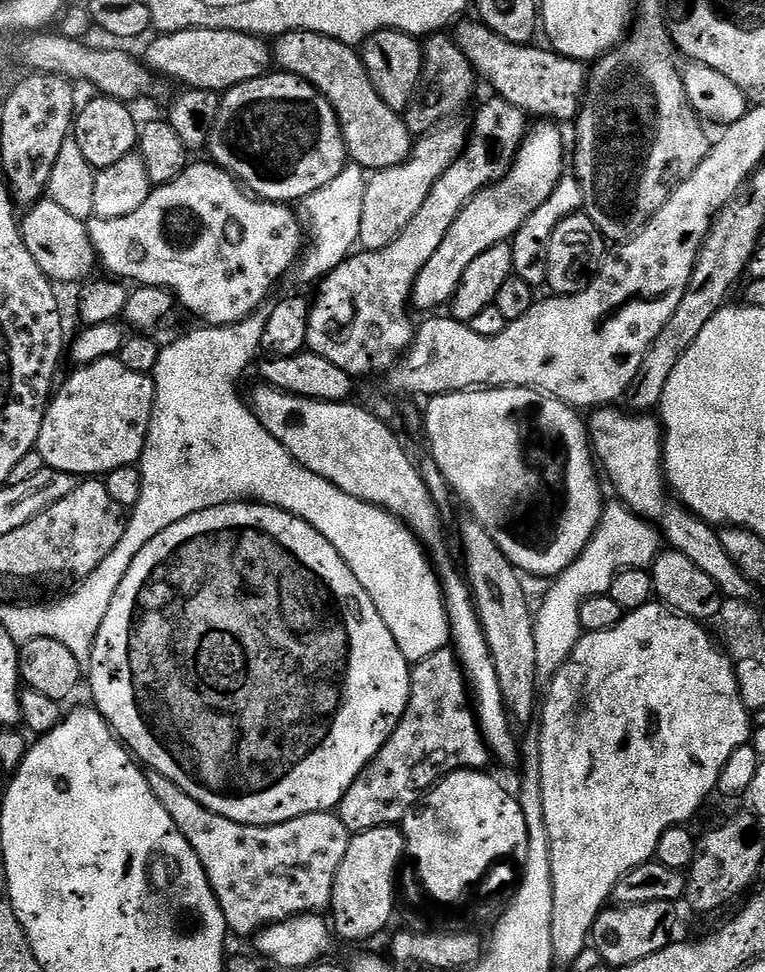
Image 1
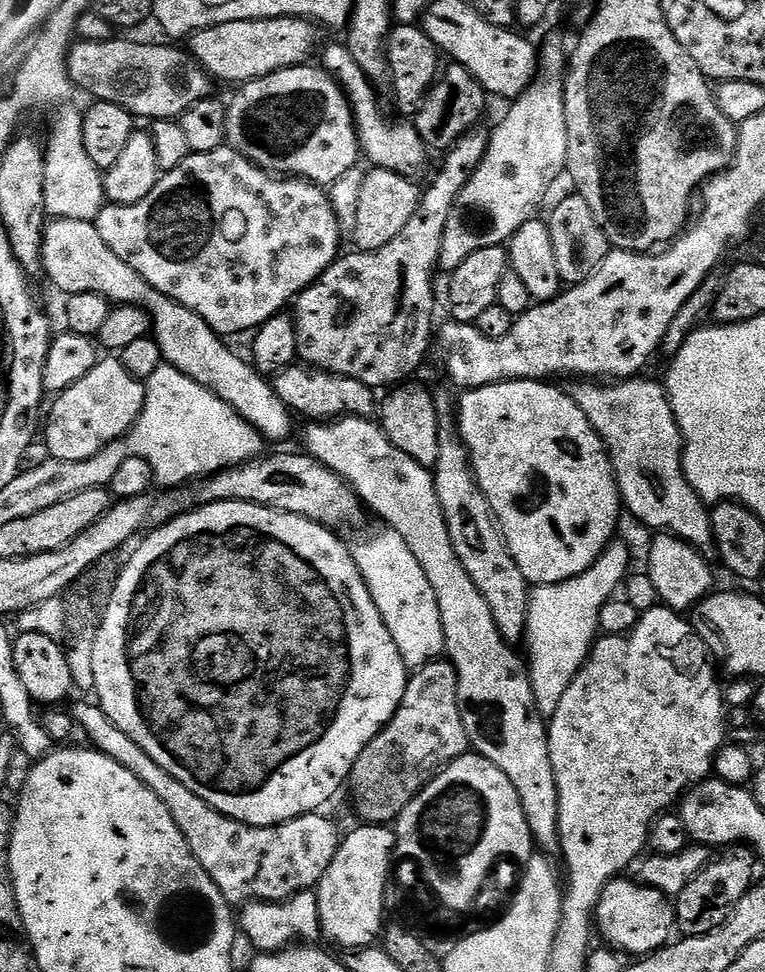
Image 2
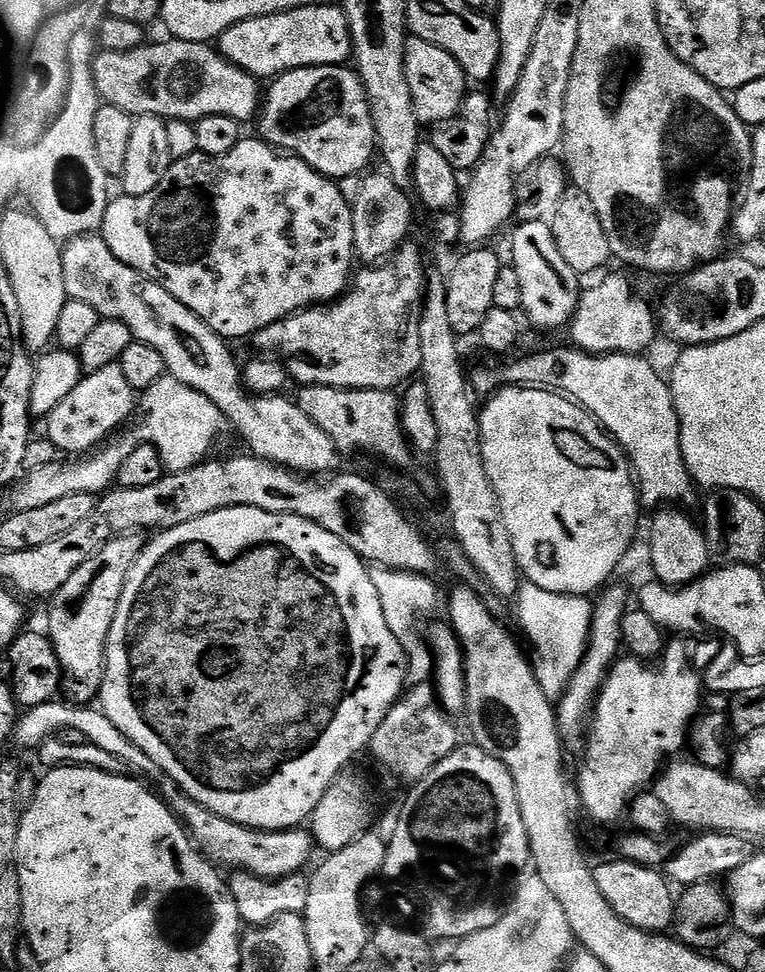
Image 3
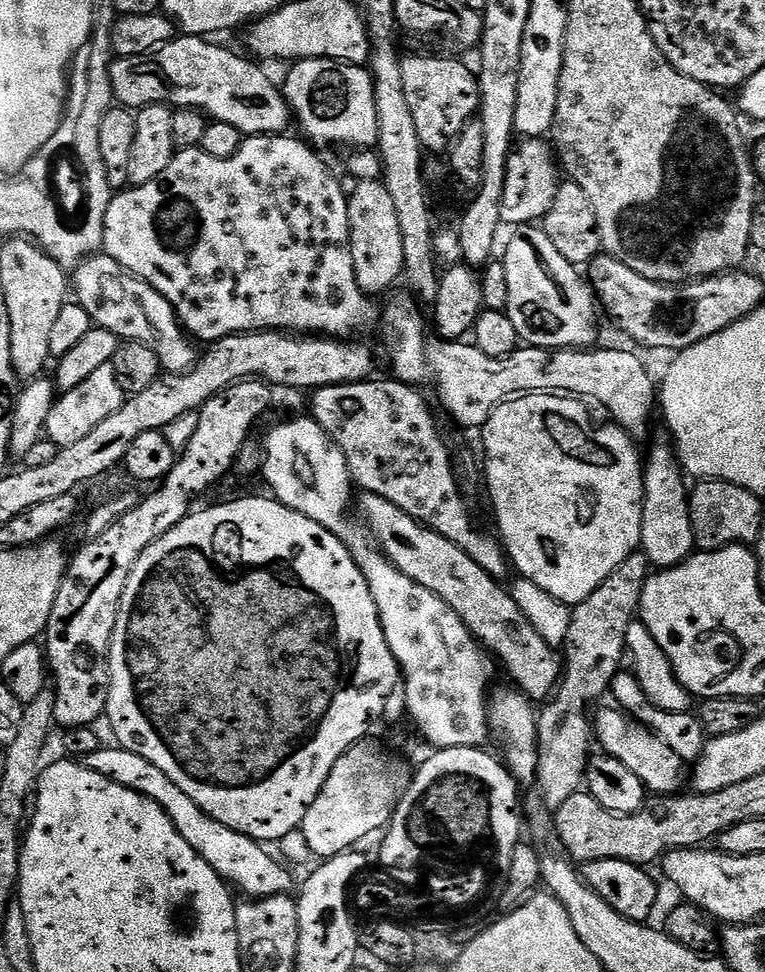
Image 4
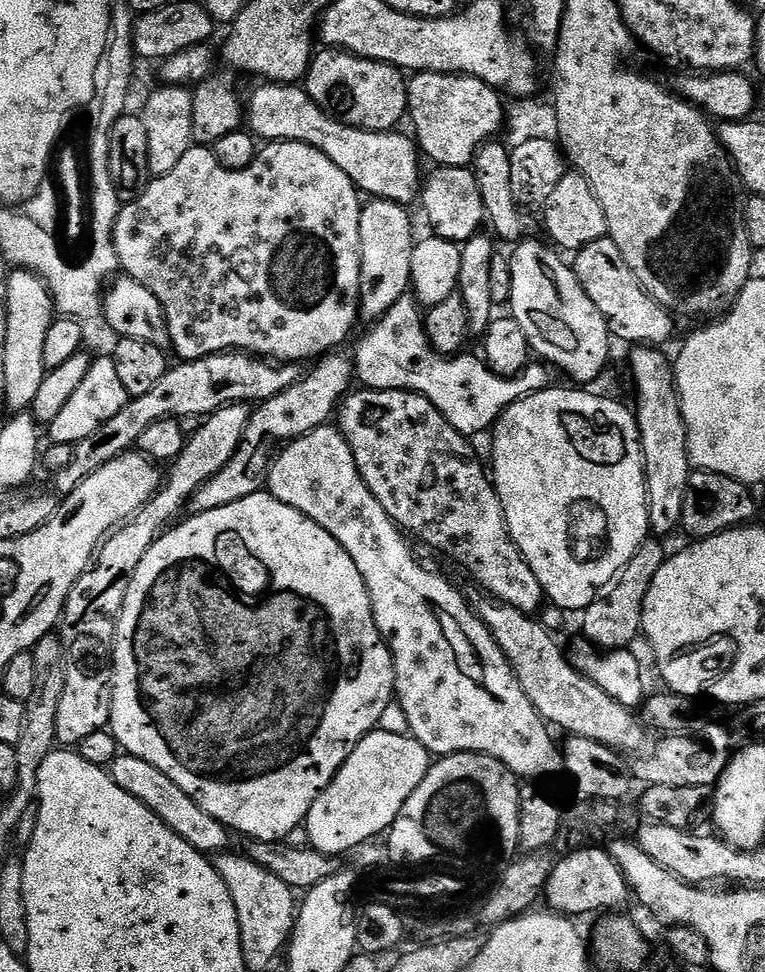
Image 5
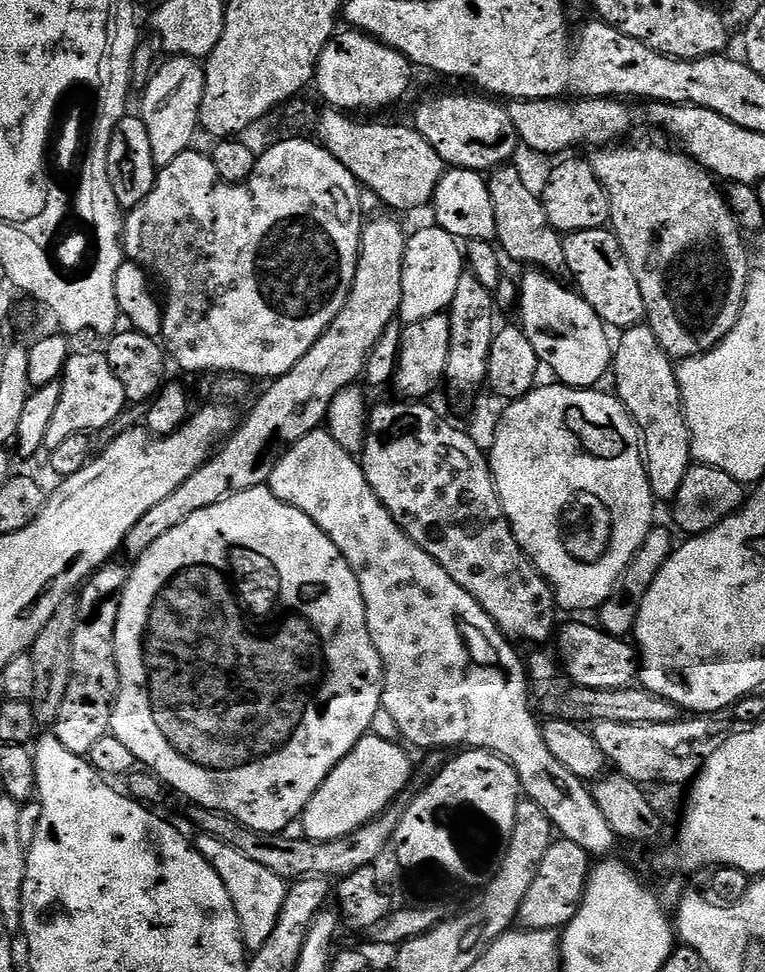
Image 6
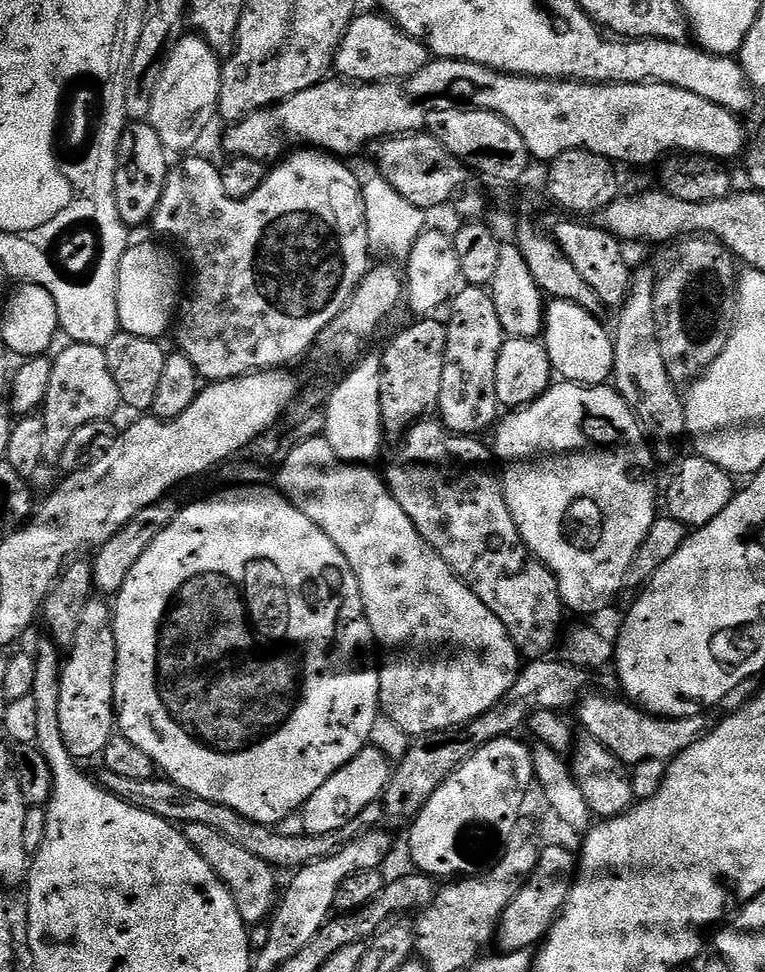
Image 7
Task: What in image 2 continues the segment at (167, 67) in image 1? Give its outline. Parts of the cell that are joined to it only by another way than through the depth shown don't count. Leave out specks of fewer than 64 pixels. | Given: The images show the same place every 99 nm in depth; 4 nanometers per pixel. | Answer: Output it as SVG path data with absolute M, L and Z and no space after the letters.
M293 16L222 22L191 35L190 55L203 66L213 81L225 80L228 84L243 86L278 70L307 65L316 47L317 52L321 47L320 32L321 29L312 21L299 20Z

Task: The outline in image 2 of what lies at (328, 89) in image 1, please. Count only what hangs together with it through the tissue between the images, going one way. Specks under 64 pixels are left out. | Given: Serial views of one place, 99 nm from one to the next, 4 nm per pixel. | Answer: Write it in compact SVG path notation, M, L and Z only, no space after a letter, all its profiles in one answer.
M343 43L332 44L326 48L323 49L325 52L322 67L339 84L340 89L346 94L348 104L352 107L352 117L356 123L363 159L369 160L369 165L397 172L400 176L419 177L418 174L423 170L430 152L424 147L415 123L391 124L380 109L380 100L376 97L377 85L364 73L362 66L354 62L354 54L350 54L350 50Z

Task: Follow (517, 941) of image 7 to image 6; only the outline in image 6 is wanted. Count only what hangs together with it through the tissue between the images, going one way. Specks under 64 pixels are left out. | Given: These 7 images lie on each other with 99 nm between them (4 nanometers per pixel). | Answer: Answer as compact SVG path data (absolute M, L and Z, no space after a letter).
M553 839L550 850L546 850L546 858L542 858L542 866L538 866L538 878L534 878L520 907L519 927L530 932L563 930L572 921L574 914L578 914L584 892L588 888L589 875L588 852L569 840Z

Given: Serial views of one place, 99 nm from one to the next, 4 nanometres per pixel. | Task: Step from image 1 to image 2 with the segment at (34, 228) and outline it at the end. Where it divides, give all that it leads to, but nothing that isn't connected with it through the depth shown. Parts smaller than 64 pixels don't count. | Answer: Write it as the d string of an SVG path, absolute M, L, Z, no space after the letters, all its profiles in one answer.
M52 218L44 226L44 245L42 246L42 272L48 280L64 292L65 297L74 294L102 294L113 305L132 304L135 308L143 308L152 318L151 335L158 342L164 355L164 363L173 364L179 372L194 378L202 386L206 386L215 396L222 398L251 424L265 441L284 440L292 432L293 413L278 398L275 387L256 371L247 359L244 360L236 352L227 348L225 341L216 335L216 331L196 312L183 308L166 294L154 290L102 238L102 234L91 220L75 220L74 218Z

